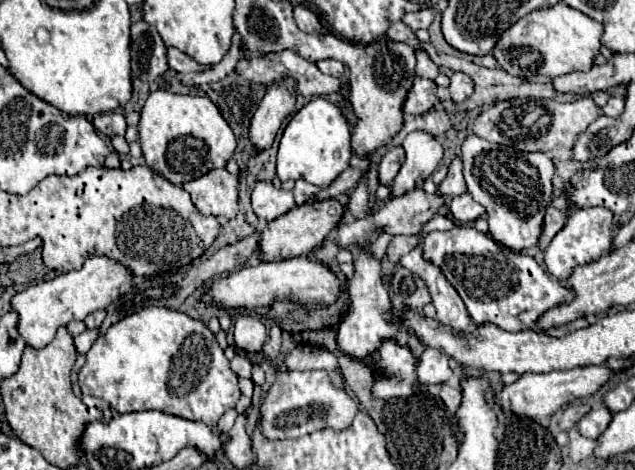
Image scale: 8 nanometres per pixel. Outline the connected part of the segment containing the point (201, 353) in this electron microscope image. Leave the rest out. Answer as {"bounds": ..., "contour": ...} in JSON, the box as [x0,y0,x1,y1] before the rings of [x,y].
{"bounds":[78,307,240,427],"contour":[[[148,307],[114,323],[86,353],[86,363],[78,373],[78,383],[82,393],[104,399],[118,413],[156,409],[184,419],[202,421],[208,427],[216,427],[218,419],[240,399],[238,375],[230,369],[230,361],[224,357],[214,333],[206,323],[168,307]]]}

